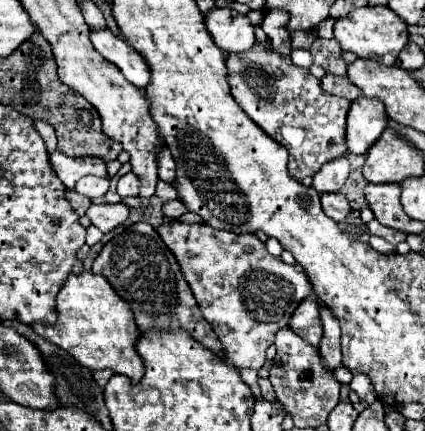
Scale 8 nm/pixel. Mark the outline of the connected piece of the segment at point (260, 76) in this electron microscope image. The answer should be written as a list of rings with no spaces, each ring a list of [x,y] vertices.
[[[259,42],[241,56],[227,56],[225,64],[235,102],[265,134],[287,148],[289,174],[295,180],[315,176],[325,162],[347,154],[345,116],[351,102],[325,96],[319,80],[311,76],[309,70],[295,66],[277,52],[265,52]]]

